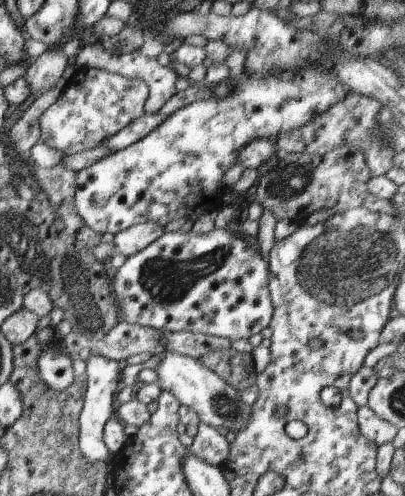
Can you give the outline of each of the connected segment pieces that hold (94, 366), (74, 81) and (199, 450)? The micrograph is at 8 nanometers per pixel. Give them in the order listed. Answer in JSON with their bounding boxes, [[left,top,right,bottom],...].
[[78,356,122,464],[39,68,148,155],[188,423,228,467]]

